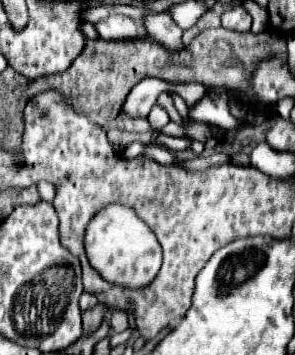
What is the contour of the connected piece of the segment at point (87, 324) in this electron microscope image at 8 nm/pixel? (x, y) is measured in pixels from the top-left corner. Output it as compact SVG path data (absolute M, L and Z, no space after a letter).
M97 304L95 310L91 310L91 312L83 312L83 332L85 332L85 334L95 332L95 330L99 328L101 320L103 320L103 314L105 314L107 310L109 310L107 306Z

